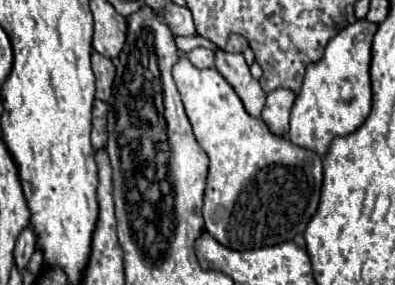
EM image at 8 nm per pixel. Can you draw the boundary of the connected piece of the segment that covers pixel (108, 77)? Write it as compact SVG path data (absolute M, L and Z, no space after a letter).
M92 53L92 71L96 75L96 99L108 101L112 93L112 83L116 69L108 57L102 57L100 53Z

